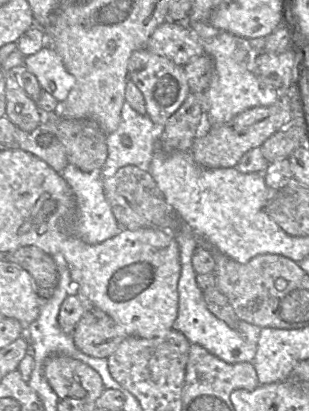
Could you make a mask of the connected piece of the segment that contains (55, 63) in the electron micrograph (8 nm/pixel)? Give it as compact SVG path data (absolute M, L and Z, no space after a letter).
M49 45L25 56L23 66L35 75L42 89L60 103L67 99L75 85L75 77L67 71L60 55Z

